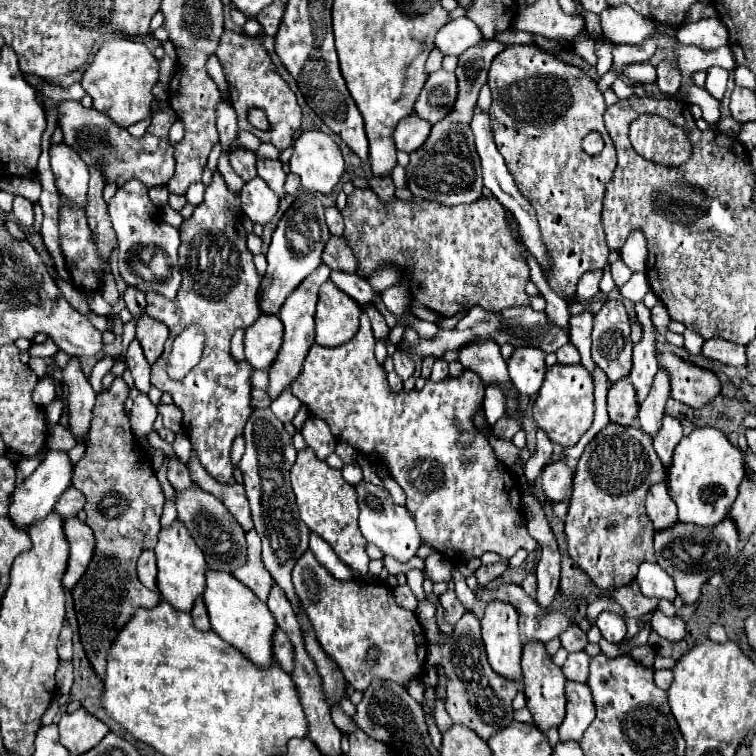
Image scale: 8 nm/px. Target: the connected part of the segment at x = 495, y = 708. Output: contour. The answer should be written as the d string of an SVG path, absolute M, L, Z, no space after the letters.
M474 614L460 618L444 646L428 646L428 664L436 664L436 660L446 670L446 712L456 724L464 724L472 728L480 738L488 740L514 722L512 698L518 692L518 684L512 680L500 680L500 676L492 672L480 636L480 620Z

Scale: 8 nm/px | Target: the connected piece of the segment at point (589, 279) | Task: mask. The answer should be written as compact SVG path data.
M588 272L580 278L580 284L578 284L578 292L576 292L576 300L578 302L588 302L596 296L598 292L598 282L602 278L602 272Z

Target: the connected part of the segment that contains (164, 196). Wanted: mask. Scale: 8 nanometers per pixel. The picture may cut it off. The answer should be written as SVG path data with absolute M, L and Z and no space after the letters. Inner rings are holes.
M166 186L150 188L150 200L158 206L166 206L168 204L168 188Z

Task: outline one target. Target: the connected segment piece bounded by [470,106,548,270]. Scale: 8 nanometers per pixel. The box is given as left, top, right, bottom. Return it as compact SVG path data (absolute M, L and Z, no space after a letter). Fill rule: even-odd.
M474 106L474 118L472 118L472 132L474 132L474 138L476 138L476 150L478 150L478 156L482 160L482 176L484 176L484 186L496 196L496 200L508 208L514 218L518 220L518 226L520 226L520 234L522 234L522 240L528 248L528 252L534 254L534 258L538 260L538 264L546 270L548 268L548 252L540 240L540 232L538 232L538 222L536 222L536 212L530 208L530 204L526 202L526 198L518 192L516 184L514 184L514 178L510 176L506 164L504 164L504 158L500 156L496 144L494 144L494 138L492 138L492 128L490 128L490 114L478 106Z

